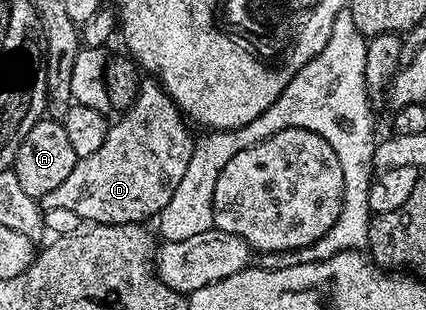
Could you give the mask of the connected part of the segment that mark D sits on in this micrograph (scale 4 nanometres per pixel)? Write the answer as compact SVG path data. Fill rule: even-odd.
M148 76L140 83L140 95L135 104L117 118L120 119L109 125L106 140L102 140L102 148L98 148L94 156L79 159L74 172L70 172L70 176L66 176L58 188L38 199L41 211L67 208L70 212L78 212L85 223L109 226L127 222L147 223L147 218L155 219L160 210L170 204L170 196L174 196L174 188L178 188L182 175L186 173L186 164L190 164L194 145L194 137L188 131L189 123L185 115L164 87L155 78Z

